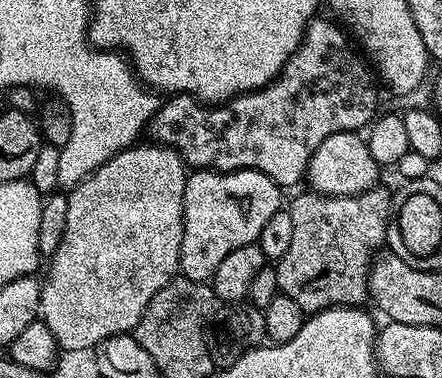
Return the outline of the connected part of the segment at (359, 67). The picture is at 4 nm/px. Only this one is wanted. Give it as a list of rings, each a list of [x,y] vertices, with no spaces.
[[[313,19],[308,22],[308,30],[304,32],[300,46],[285,63],[284,70],[270,84],[263,85],[261,89],[255,89],[252,93],[234,97],[223,105],[211,107],[203,101],[197,101],[189,93],[169,96],[148,121],[147,136],[152,136],[149,138],[155,144],[169,145],[174,152],[179,153],[185,165],[196,171],[211,169],[213,173],[236,173],[239,169],[253,169],[265,173],[275,185],[281,187],[303,182],[310,159],[314,151],[322,147],[324,139],[330,139],[330,135],[363,130],[378,113],[378,81],[369,62],[357,52],[349,34],[335,20],[320,20]]]

